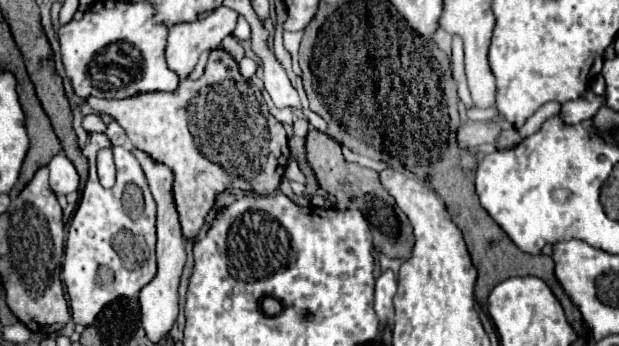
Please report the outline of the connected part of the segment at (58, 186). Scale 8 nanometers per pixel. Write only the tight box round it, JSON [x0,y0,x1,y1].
[48,154,78,196]

